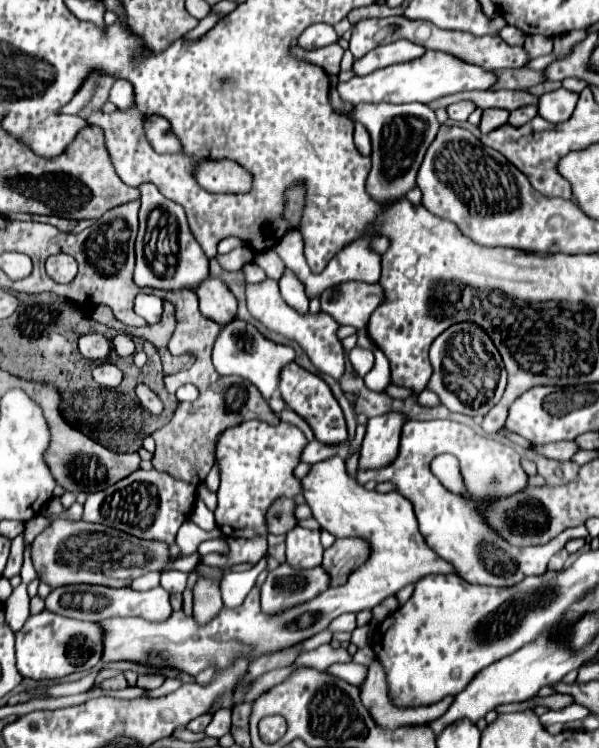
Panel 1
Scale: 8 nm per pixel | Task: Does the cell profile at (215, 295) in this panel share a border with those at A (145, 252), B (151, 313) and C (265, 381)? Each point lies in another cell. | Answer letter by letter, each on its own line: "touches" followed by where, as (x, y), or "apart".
A: touches (201, 281)
B: apart
C: touches (229, 321)

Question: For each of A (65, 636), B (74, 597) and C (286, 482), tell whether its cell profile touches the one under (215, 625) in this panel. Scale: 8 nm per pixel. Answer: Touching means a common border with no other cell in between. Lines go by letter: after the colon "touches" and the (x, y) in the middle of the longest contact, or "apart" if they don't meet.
A: touches (101, 641)
B: touches (136, 616)
C: touches (299, 486)

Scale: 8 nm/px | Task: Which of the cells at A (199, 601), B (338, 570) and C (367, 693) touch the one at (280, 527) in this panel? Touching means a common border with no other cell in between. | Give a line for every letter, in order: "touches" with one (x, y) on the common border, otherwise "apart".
A: apart
B: apart
C: apart

